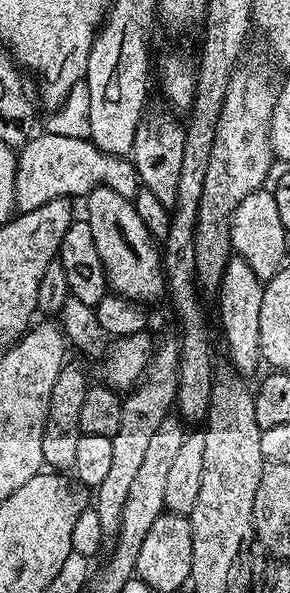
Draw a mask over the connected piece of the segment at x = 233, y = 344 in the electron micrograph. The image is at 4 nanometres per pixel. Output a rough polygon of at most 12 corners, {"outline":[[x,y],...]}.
{"outline":[[231,255],[216,293],[238,374],[260,364],[264,282]]}

